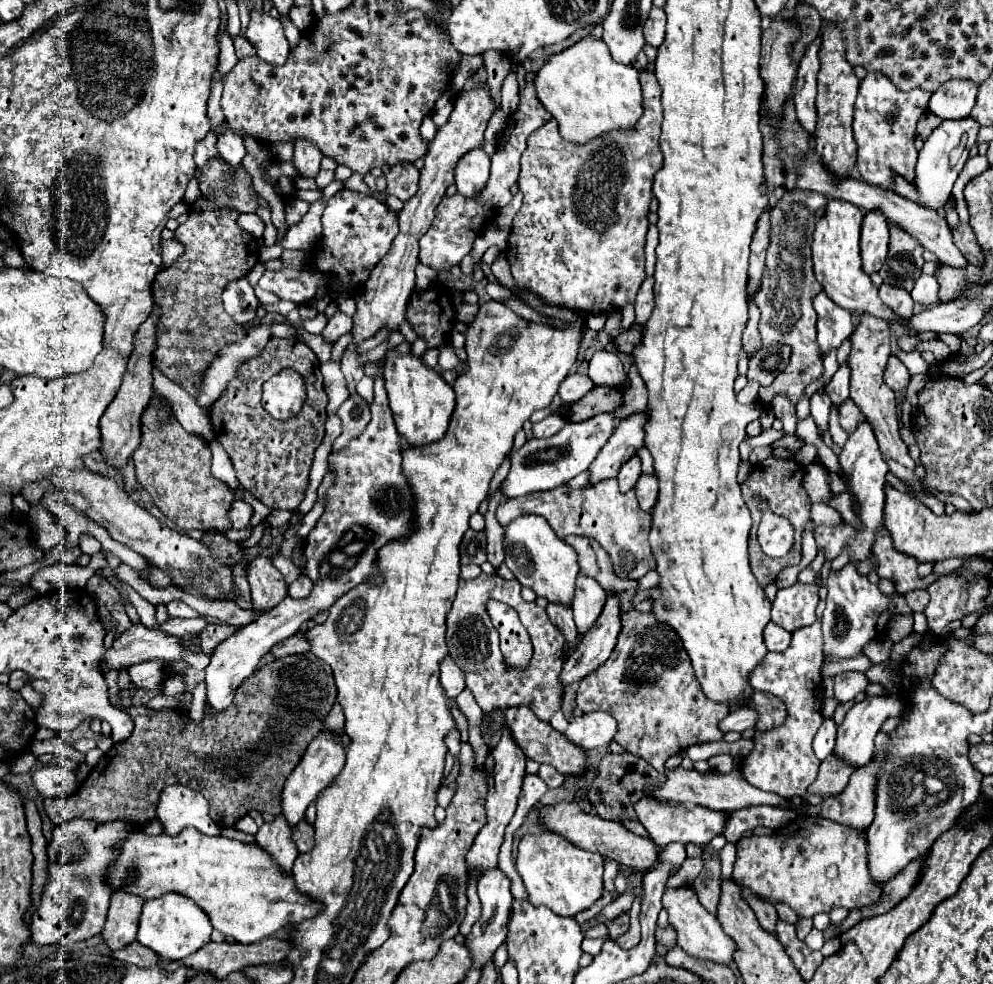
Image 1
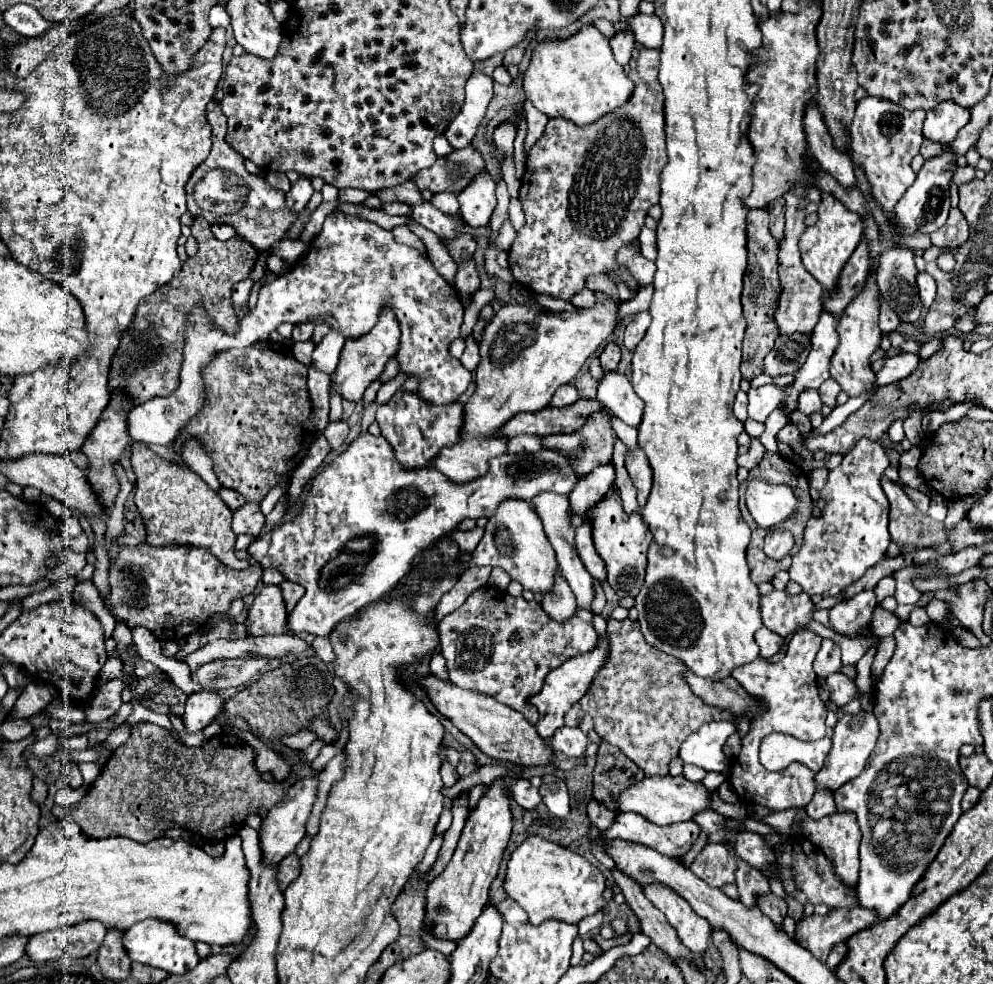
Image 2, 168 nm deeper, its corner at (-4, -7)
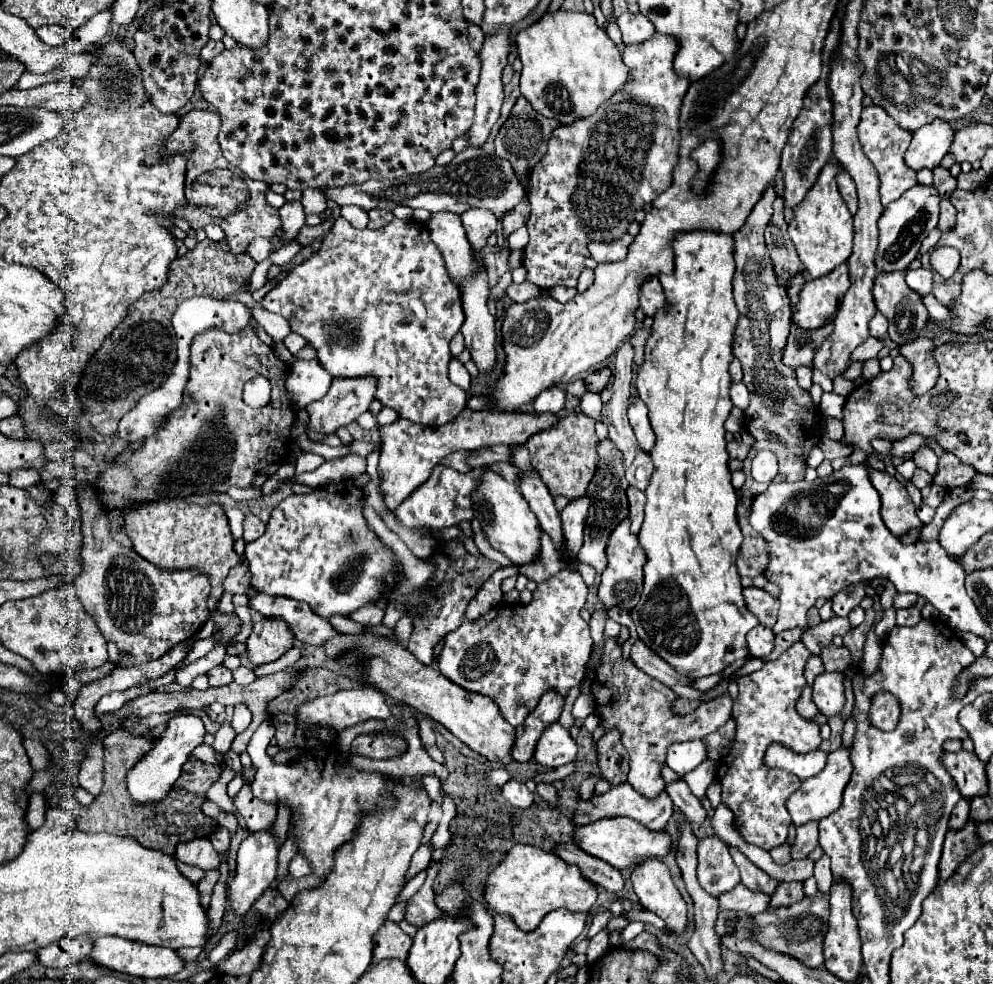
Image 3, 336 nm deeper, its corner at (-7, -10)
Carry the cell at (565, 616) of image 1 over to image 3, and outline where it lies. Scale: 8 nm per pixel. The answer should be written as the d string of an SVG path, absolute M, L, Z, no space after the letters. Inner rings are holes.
M542 531L540 533L540 555L534 559L534 563L520 567L520 573L524 573L528 579L534 579L536 583L546 581L554 573L558 573L562 567L558 563L556 545L550 541L550 537Z

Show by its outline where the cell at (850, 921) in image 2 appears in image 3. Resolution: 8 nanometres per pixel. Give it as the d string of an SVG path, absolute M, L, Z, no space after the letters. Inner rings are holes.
M816 893L814 897L804 897L802 901L788 905L788 907L768 907L764 913L752 915L750 921L750 933L756 943L762 947L790 955L804 963L806 967L822 967L824 955L822 955L822 941L826 933L826 921L828 915L824 913L824 893Z

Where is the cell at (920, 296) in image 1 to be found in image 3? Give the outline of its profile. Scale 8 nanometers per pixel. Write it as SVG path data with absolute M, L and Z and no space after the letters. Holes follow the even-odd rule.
M924 267L920 269L906 269L906 285L916 293L930 293L932 291L932 273Z

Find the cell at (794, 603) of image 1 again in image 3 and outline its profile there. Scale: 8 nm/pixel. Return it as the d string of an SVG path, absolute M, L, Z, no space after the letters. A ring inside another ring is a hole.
M744 587L742 593L744 593L744 601L746 601L748 609L760 619L760 623L772 627L776 623L776 613L780 607L776 597L772 597L770 593L766 593L758 587Z

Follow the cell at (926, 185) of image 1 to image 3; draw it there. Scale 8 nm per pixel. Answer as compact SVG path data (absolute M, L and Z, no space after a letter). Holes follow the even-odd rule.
M916 185L916 187L908 189L908 193L904 193L904 197L900 197L898 201L892 201L884 209L884 213L878 221L880 235L878 235L878 249L876 249L876 259L874 259L876 269L882 273L908 269L908 265L918 255L924 237L936 227L938 215L940 215L940 195L934 187Z

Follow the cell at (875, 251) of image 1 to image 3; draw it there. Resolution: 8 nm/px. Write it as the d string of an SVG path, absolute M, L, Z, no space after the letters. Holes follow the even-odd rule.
M846 263L820 279L806 281L800 289L800 301L792 305L792 325L800 329L818 329L830 323L848 285L850 277Z

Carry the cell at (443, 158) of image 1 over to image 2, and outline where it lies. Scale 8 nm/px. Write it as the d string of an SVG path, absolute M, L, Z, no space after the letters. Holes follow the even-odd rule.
M383 306L383 310L379 312L379 320L377 324L371 328L371 332L367 332L365 336L361 338L349 338L341 350L341 360L339 360L339 366L335 370L335 374L331 376L331 386L341 392L343 398L347 400L355 400L359 402L363 398L363 392L365 388L375 380L379 378L379 374L383 372L387 360L397 354L399 350L399 336L401 336L401 330L399 330L399 324L397 324L397 318L395 318L395 312L389 308L389 306Z

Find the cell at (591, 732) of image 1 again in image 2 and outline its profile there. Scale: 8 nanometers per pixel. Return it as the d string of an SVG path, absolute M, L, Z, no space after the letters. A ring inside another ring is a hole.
M563 726L557 734L551 736L551 748L555 752L563 752L565 756L583 756L589 746L589 736L581 728Z

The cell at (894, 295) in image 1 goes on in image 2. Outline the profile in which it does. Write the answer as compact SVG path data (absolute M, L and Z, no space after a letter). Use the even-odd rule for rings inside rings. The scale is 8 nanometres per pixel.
M881 302L879 324L881 324L881 330L883 330L883 332L893 332L893 330L897 330L903 322L901 322L899 314L897 314L897 312L887 304L887 302Z

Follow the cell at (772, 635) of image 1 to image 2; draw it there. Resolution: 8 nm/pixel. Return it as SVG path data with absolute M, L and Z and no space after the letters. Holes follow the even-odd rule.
M761 628L755 634L755 640L761 648L761 656L765 656L765 658L771 658L771 656L779 654L783 650L783 644L785 644L785 640L779 634L773 634L769 628Z

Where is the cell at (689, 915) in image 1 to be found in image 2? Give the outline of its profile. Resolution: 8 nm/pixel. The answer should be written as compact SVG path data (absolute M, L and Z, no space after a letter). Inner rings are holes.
M663 884L643 886L643 892L653 902L653 906L667 916L669 924L677 930L677 936L687 948L691 948L695 954L707 952L713 928L705 918L691 910L687 900Z

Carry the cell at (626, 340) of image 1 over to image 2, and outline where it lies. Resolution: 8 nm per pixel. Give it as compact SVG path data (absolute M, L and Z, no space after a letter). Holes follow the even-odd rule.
M609 342L601 352L603 370L615 370L619 360L621 360L621 346L617 342Z

